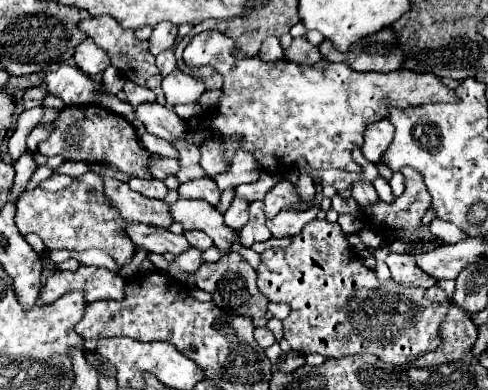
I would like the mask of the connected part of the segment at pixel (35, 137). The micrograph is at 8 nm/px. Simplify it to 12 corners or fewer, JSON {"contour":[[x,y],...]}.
{"contour":[[36,125],[28,135],[26,149],[36,151],[48,129]]}

